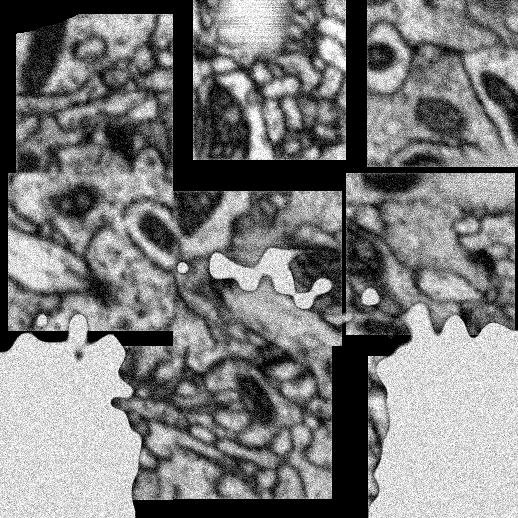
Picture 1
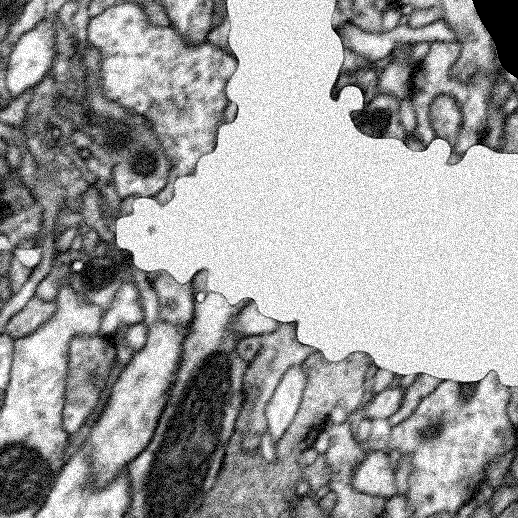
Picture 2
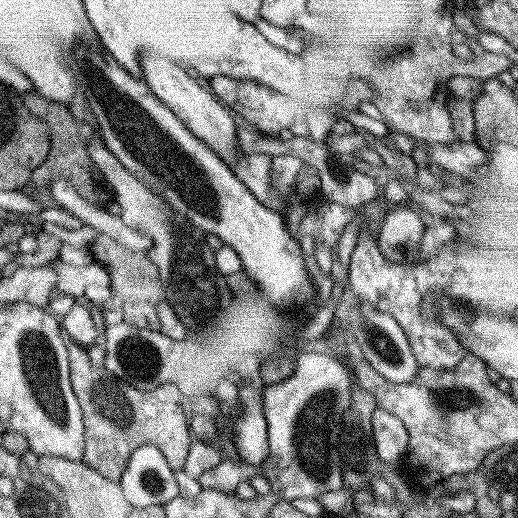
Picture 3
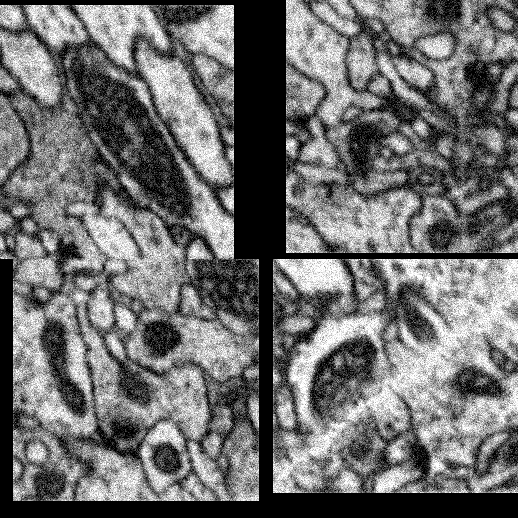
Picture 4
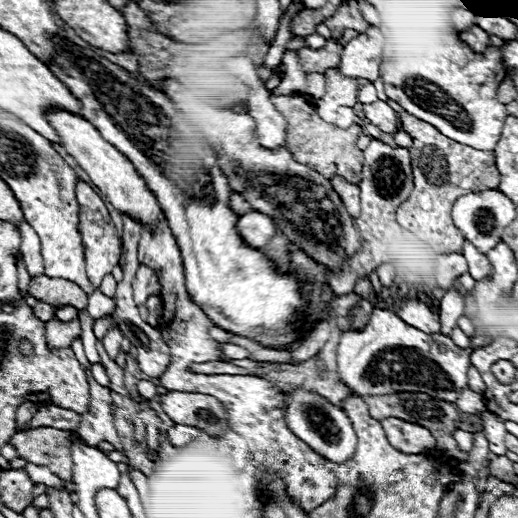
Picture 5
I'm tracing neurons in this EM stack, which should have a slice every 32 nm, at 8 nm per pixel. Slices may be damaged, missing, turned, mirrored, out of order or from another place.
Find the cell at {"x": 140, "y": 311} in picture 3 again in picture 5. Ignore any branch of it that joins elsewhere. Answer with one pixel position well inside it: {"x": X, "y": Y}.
{"x": 330, "y": 149}

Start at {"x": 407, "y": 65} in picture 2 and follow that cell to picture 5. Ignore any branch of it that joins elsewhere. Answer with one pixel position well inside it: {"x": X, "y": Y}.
{"x": 471, "y": 403}

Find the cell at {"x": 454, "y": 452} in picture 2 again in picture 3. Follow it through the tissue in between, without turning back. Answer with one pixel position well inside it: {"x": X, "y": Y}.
{"x": 15, "y": 364}

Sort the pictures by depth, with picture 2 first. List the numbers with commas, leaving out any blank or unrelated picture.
2, 4, 1, 5, 3

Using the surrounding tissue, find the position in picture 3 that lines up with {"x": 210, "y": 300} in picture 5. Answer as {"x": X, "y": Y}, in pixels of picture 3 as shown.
{"x": 281, "y": 238}

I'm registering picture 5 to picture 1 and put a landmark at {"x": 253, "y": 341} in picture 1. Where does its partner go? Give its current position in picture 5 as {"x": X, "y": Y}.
{"x": 221, "y": 341}

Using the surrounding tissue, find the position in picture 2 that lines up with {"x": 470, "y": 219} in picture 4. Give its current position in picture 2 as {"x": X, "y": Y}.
{"x": 119, "y": 147}

